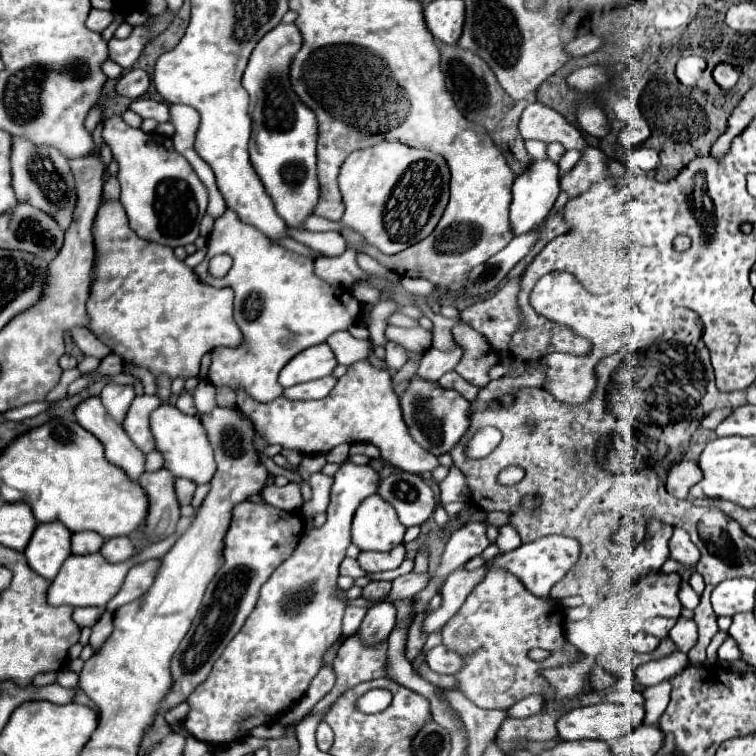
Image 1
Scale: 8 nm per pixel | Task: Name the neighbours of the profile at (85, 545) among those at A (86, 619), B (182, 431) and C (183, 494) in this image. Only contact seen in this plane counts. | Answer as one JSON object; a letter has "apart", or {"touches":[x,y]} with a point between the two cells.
{"A":"apart","B":"apart","C":"apart"}

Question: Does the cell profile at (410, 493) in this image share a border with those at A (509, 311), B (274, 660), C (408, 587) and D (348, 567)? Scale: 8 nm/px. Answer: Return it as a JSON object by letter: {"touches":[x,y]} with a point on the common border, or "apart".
{"A":"apart","B":{"touches":[379,484]},"C":"apart","D":"apart"}

